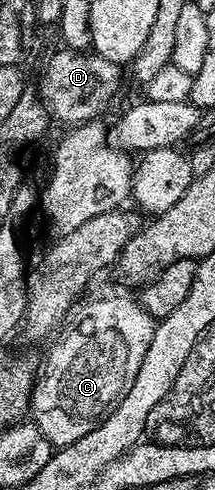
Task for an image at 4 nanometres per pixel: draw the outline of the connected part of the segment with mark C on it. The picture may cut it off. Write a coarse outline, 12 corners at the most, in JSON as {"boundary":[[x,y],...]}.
{"boundary":[[105,297],[49,349],[32,412],[70,445],[115,412],[155,319]]}

